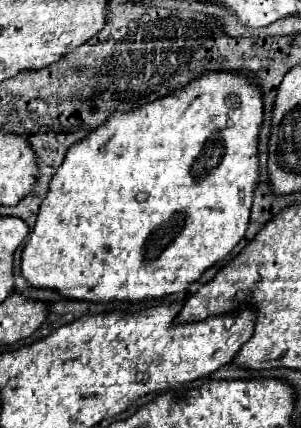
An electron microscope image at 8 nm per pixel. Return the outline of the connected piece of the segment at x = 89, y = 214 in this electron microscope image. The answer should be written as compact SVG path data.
M207 70L193 78L187 86L173 90L167 96L161 96L153 102L147 102L129 112L113 112L105 124L97 130L89 132L87 138L75 142L67 154L59 170L55 172L49 194L43 200L33 232L29 234L27 246L21 254L21 270L27 276L31 286L47 286L57 290L65 298L73 300L91 300L91 302L113 302L113 300L151 300L169 296L175 292L183 292L189 282L201 278L201 274L211 268L215 262L223 260L237 242L245 236L251 216L253 192L259 184L259 132L265 120L263 110L263 90L255 82L253 76L245 72L229 72L229 70Z

